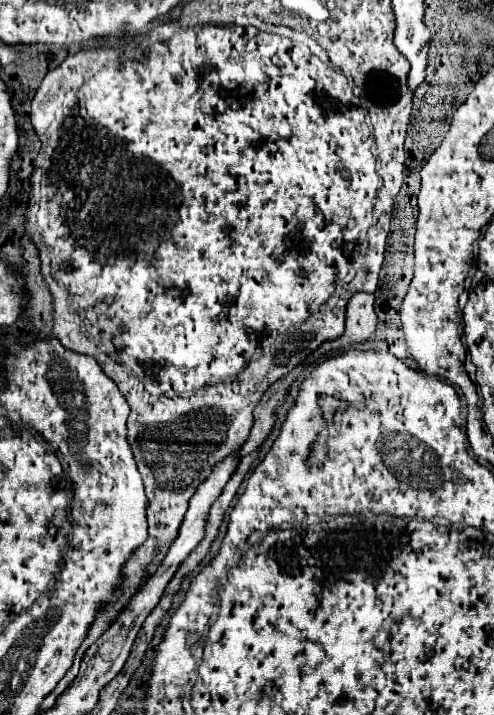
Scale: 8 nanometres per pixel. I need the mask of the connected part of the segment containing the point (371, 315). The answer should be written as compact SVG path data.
M354 293L348 301L346 309L346 329L336 341L328 341L320 347L320 355L326 355L334 349L334 345L362 343L370 339L376 329L376 313L374 313L374 295L370 293Z

